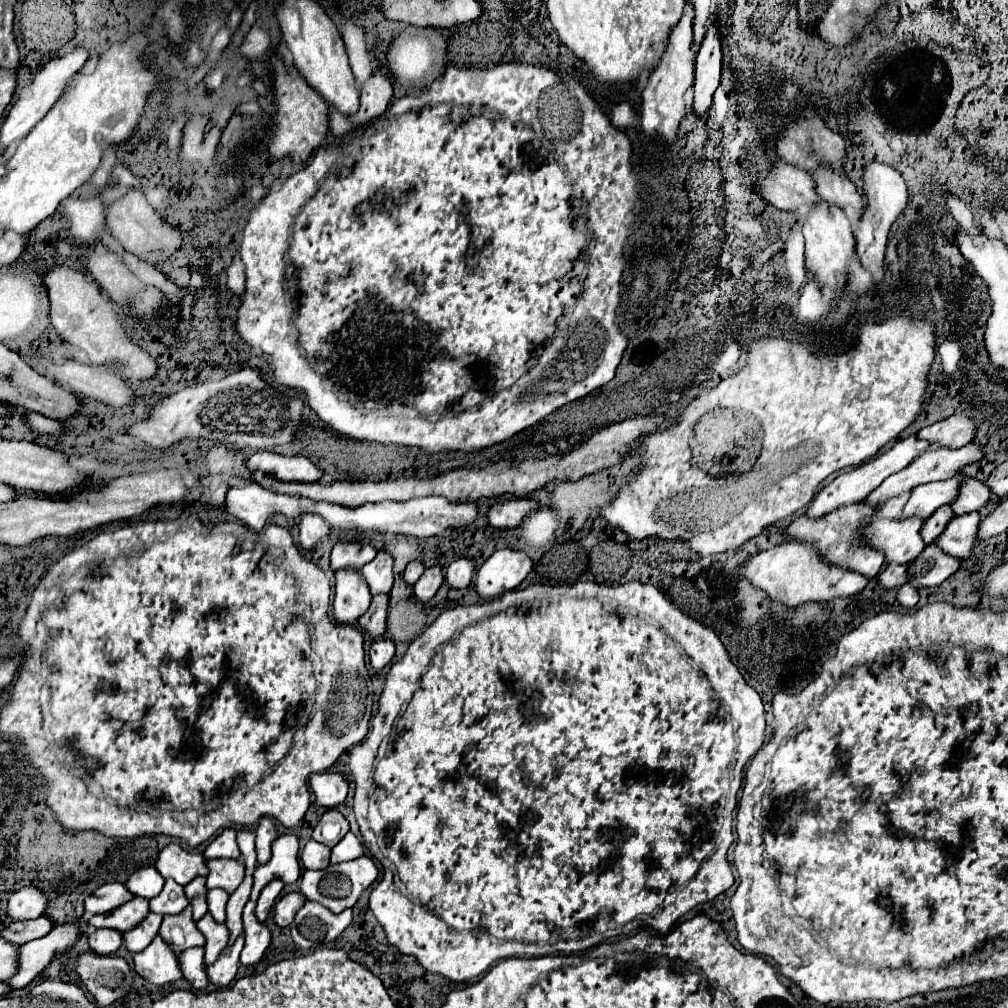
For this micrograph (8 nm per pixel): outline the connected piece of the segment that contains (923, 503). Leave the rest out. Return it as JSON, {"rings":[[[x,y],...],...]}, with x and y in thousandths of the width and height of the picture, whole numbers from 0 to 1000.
{"rings":[[[945,473],[941,477],[934,479],[918,479],[906,485],[898,505],[896,513],[912,511],[916,515],[922,515],[934,501],[941,501],[951,491],[951,483],[955,479],[955,473]]]}

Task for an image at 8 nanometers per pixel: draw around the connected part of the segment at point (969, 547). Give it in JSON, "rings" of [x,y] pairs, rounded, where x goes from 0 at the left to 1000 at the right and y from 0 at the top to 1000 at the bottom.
{"rings":[[[971,509],[947,513],[939,521],[938,531],[934,531],[934,537],[930,537],[930,541],[934,541],[938,549],[945,549],[947,553],[953,555],[963,553],[967,549],[967,543],[971,541],[971,519],[973,519]]]}

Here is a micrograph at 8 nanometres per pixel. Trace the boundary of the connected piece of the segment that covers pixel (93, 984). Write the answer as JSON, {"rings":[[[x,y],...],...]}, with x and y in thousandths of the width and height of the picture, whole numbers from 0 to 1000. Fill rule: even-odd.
{"rings":[[[92,943],[78,945],[72,963],[98,999],[108,999],[118,989],[124,989],[132,975],[126,953],[116,947],[96,947]]]}

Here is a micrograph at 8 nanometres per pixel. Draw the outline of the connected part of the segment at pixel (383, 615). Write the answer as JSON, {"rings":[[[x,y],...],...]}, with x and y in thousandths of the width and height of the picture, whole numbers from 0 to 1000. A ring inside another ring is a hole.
{"rings":[[[376,588],[370,590],[366,604],[354,614],[354,618],[372,634],[378,632],[384,624],[384,598],[386,598],[386,590]]]}

